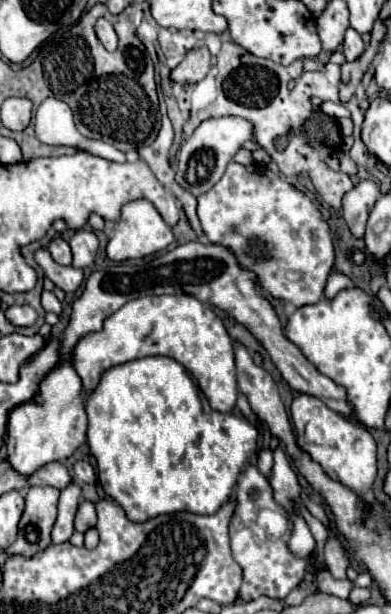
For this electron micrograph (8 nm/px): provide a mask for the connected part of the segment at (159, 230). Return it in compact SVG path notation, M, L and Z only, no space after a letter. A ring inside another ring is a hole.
M131 201L123 207L123 213L119 221L115 223L113 237L107 243L107 257L111 261L127 261L127 259L141 259L153 253L163 251L173 243L171 227L163 221L163 217L157 213L157 209L149 201Z

